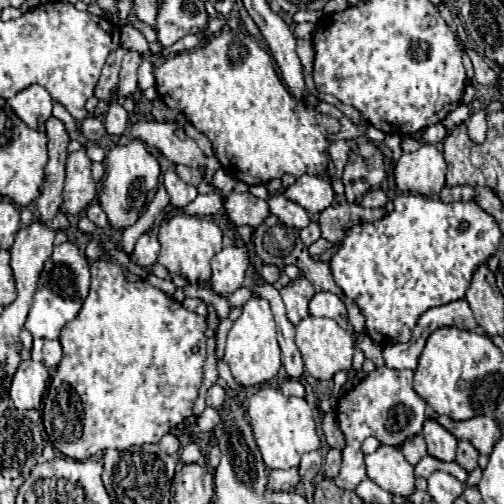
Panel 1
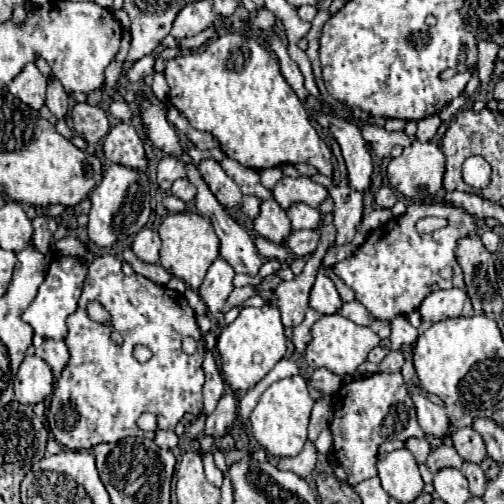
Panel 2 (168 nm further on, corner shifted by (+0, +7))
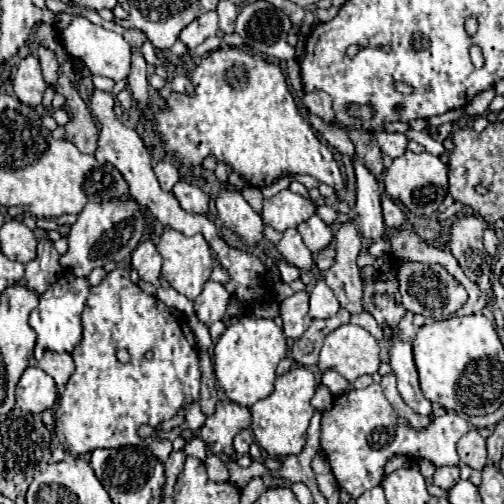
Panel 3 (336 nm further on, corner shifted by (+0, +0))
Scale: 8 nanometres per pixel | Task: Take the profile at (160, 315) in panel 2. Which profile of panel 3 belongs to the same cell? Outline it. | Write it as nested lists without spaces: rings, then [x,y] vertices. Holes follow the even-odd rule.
[[[116,267],[98,287],[90,289],[82,327],[84,337],[72,353],[76,371],[54,411],[56,437],[66,451],[82,455],[98,447],[146,445],[146,439],[138,437],[138,427],[158,427],[182,407],[186,411],[182,427],[168,433],[154,431],[152,439],[168,437],[174,441],[184,429],[198,431],[204,425],[206,415],[198,403],[200,369],[196,339],[178,311],[146,295],[130,281],[130,271]],[[118,349],[130,353],[130,363],[124,365],[116,359]],[[148,351],[154,353],[152,359],[144,357]]]

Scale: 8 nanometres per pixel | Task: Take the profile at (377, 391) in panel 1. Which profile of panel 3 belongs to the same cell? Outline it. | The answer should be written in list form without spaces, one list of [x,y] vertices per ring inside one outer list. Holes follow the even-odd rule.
[[[372,383],[366,389],[350,389],[336,395],[332,409],[322,413],[322,451],[340,489],[344,489],[352,499],[358,499],[364,491],[380,485],[384,477],[384,465],[392,455],[404,455],[410,459],[422,457],[432,461],[436,467],[458,465],[460,459],[456,453],[456,443],[468,431],[468,423],[456,413],[434,417],[432,425],[424,431],[408,429],[384,397],[382,387]],[[374,431],[376,443],[370,443]]]

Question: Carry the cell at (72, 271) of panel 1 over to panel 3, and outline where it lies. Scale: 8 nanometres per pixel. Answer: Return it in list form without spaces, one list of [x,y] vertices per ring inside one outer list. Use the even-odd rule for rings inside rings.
[[[64,271],[62,277],[58,277],[58,281],[46,293],[40,295],[38,307],[30,313],[30,327],[38,335],[38,339],[36,339],[38,347],[56,351],[56,353],[72,353],[74,351],[74,347],[82,339],[80,315],[86,305],[88,291],[90,291],[90,287],[88,287],[86,279],[72,275],[72,271]]]

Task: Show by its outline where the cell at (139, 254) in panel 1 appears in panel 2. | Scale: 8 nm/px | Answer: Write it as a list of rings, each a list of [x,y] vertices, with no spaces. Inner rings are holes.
[[[142,228],[132,242],[132,250],[142,262],[158,264],[158,252],[160,252],[158,232],[154,232],[150,228]]]

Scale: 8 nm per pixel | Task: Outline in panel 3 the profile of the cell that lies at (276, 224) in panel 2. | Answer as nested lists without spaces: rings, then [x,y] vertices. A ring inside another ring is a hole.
[[[296,229],[284,231],[284,239],[280,239],[276,249],[282,253],[282,257],[290,265],[300,267],[302,271],[312,271],[312,267],[314,267],[312,251],[308,251],[308,247],[304,245],[304,241],[300,239],[300,233]]]

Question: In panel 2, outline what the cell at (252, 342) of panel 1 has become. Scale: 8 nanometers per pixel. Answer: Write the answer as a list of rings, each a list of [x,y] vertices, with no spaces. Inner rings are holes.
[[[268,304],[260,308],[254,306],[242,308],[238,318],[222,330],[218,338],[218,352],[222,360],[222,372],[230,388],[238,392],[250,390],[286,354],[286,336],[284,336],[284,326],[280,322],[280,312]]]

